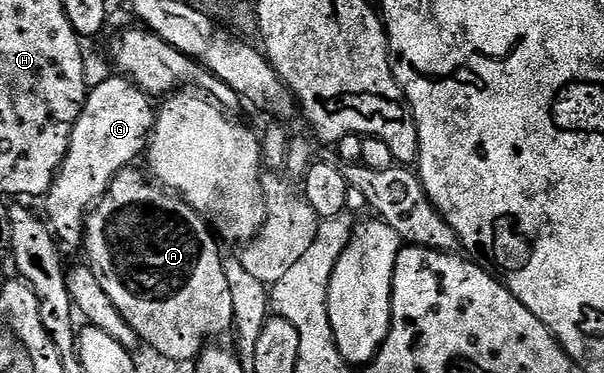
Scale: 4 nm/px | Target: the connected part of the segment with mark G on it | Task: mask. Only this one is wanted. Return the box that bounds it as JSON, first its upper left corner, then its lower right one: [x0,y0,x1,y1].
[43,78,154,248]

